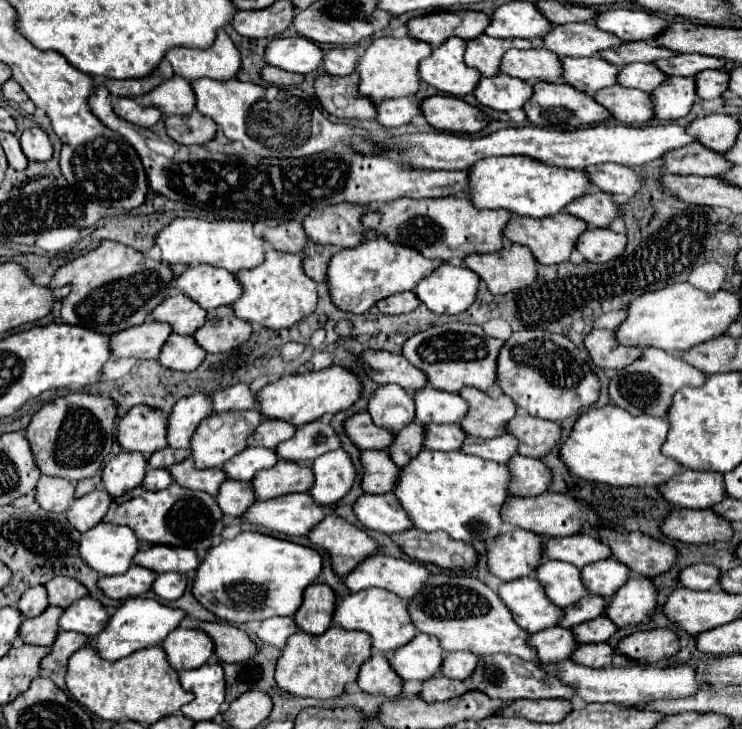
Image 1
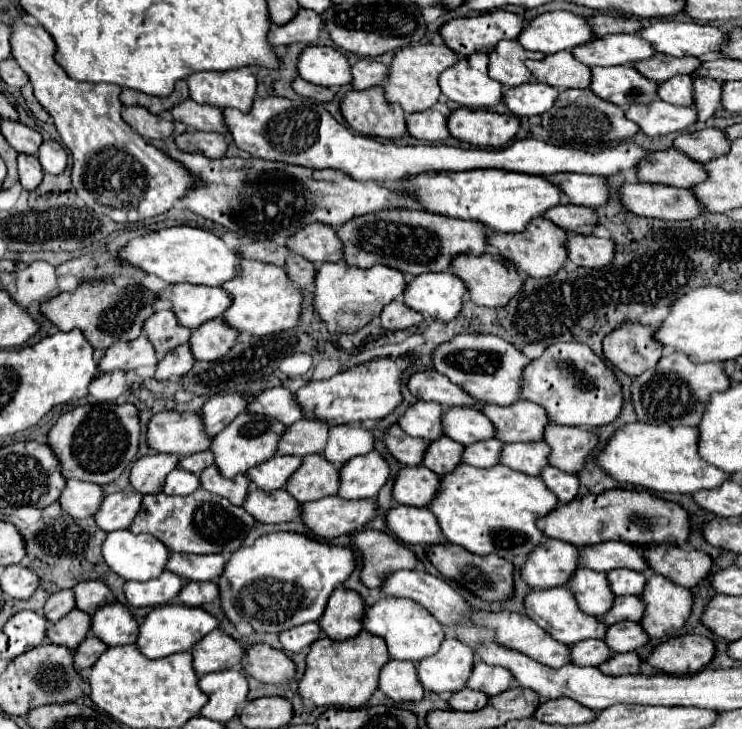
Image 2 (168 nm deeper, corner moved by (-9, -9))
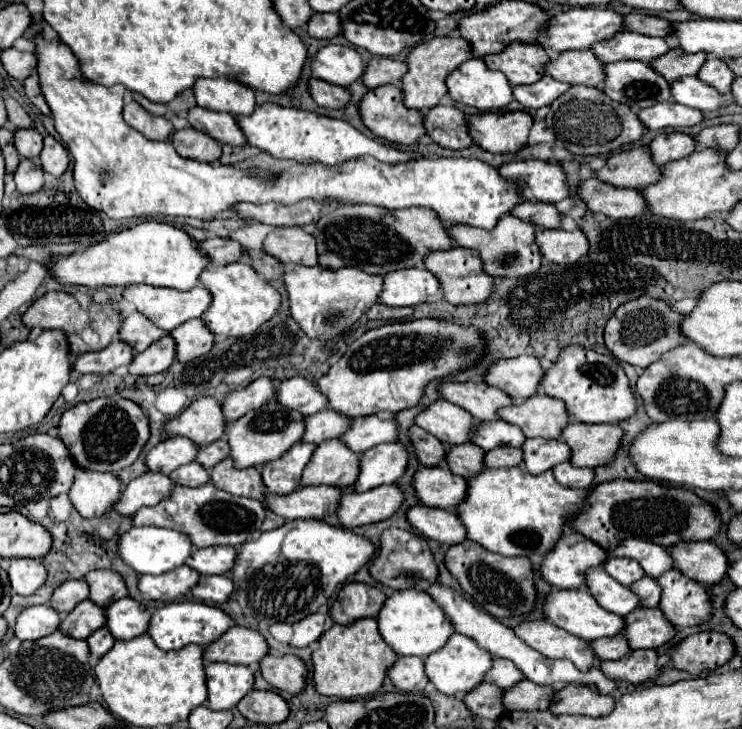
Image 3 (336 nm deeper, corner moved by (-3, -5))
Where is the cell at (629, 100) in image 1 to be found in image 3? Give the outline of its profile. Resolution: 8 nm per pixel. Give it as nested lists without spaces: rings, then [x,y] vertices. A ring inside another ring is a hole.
[[[676,101],[656,103],[652,107],[640,109],[638,119],[644,123],[646,129],[678,129],[678,127],[692,127],[702,121],[702,113],[698,109],[688,109]]]

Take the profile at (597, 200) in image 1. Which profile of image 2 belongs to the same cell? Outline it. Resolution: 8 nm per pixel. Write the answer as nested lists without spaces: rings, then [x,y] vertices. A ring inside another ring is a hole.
[[[570,203],[556,205],[556,207],[548,209],[542,217],[548,219],[548,221],[552,221],[554,225],[562,227],[564,231],[582,233],[582,235],[590,235],[592,227],[596,225],[596,219],[598,219],[592,209],[570,205]]]

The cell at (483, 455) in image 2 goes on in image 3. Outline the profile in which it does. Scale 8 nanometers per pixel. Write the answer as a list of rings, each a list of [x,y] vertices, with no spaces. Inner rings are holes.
[[[500,447],[484,453],[486,467],[512,467],[522,463],[522,449],[516,447]]]

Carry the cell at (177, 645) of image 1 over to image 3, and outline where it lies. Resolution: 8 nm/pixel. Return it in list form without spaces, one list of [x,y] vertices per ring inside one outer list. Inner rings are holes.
[[[232,627],[220,641],[204,647],[204,661],[224,661],[236,665],[256,665],[268,653],[268,645],[258,631]]]

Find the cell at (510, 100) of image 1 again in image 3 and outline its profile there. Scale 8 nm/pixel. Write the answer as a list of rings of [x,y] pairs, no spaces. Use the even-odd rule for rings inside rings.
[[[544,75],[540,81],[532,85],[516,85],[514,87],[514,99],[524,109],[538,109],[544,105],[550,105],[556,97],[560,97],[570,85],[560,83],[548,75]]]

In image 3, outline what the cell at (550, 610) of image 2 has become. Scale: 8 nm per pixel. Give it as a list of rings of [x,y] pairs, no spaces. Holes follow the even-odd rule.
[[[552,589],[544,599],[542,611],[548,621],[552,621],[560,629],[564,629],[584,641],[610,637],[610,635],[618,635],[624,631],[624,619],[620,615],[614,615],[614,613],[602,609],[586,589]]]

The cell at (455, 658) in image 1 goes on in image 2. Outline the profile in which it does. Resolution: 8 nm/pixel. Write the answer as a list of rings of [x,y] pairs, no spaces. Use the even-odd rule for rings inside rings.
[[[476,661],[468,687],[484,691],[490,697],[494,697],[494,695],[500,695],[506,689],[510,689],[512,681],[514,681],[514,675],[508,669],[498,667],[498,665],[486,665],[484,661]]]

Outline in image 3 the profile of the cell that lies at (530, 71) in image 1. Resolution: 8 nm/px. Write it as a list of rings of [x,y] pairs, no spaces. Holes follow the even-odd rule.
[[[590,49],[563,51],[556,59],[546,63],[544,71],[556,81],[568,85],[602,87],[604,81],[604,67]]]

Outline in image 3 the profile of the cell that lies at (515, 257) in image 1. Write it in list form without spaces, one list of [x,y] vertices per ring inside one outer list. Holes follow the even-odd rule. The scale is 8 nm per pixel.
[[[454,247],[450,251],[434,251],[424,259],[424,265],[440,279],[444,299],[452,305],[480,305],[480,301],[486,301],[492,293],[494,279],[488,277],[488,273],[484,273],[480,265],[480,255],[472,253],[472,249]]]

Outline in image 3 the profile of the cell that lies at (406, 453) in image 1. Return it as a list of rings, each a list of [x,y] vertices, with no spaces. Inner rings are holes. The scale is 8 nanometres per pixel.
[[[464,443],[464,445],[452,445],[444,461],[448,463],[452,473],[460,477],[472,477],[484,467],[482,457],[484,457],[482,449],[478,449],[474,443]]]

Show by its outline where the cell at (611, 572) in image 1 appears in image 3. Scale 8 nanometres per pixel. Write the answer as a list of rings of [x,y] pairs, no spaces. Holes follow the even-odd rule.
[[[606,559],[604,569],[610,577],[614,577],[616,581],[620,581],[622,585],[632,585],[634,581],[638,581],[640,577],[644,577],[644,571],[640,569],[640,565],[632,559]]]

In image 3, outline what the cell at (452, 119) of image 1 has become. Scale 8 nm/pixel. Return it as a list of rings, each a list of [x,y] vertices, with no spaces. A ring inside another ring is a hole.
[[[526,111],[468,115],[468,131],[476,145],[490,153],[516,153],[528,143],[532,117]]]

